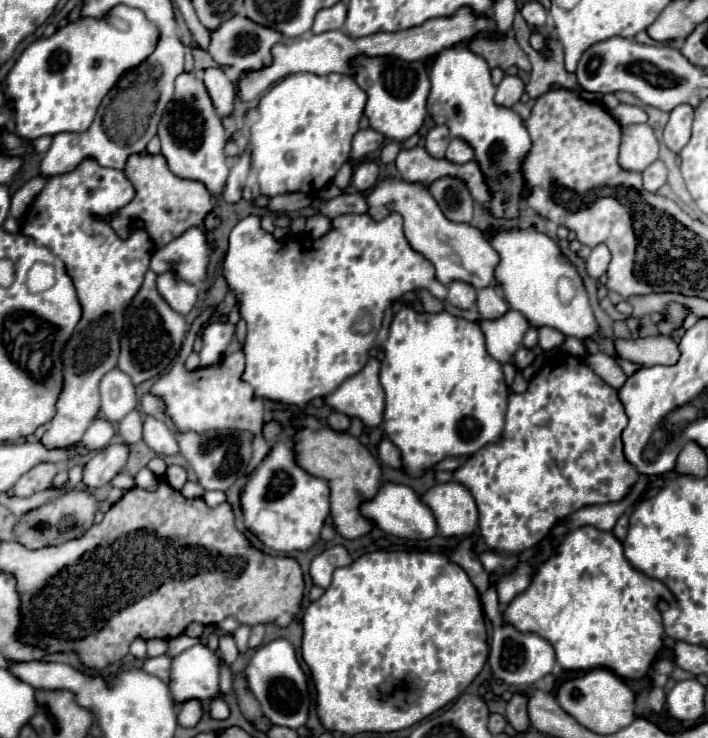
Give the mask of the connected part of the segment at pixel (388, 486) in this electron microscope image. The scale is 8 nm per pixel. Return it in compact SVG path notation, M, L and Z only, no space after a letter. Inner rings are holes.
M385 482L379 494L361 506L361 514L373 520L375 526L379 526L383 532L399 536L399 538L429 540L437 534L437 524L435 524L435 518L431 520L431 510L419 500L419 496L409 486L403 486L403 484Z

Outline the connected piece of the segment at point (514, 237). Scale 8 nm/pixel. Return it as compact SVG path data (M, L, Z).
M535 228L501 230L497 236L489 238L489 242L501 256L501 262L495 268L495 280L509 306L519 310L531 326L551 326L565 336L575 336L579 340L587 340L599 330L575 266L561 254L559 246L549 236Z

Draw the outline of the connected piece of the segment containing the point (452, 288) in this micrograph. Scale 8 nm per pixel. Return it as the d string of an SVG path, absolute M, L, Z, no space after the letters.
M451 282L449 284L447 302L453 304L455 308L469 310L471 306L475 306L475 298L477 298L477 290L471 284L465 284L465 282Z

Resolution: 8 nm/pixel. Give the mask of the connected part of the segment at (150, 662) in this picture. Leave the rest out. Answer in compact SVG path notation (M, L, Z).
M163 654L163 656L157 656L157 658L147 658L145 664L143 664L143 670L161 678L163 682L169 682L169 670L171 670L171 656Z

